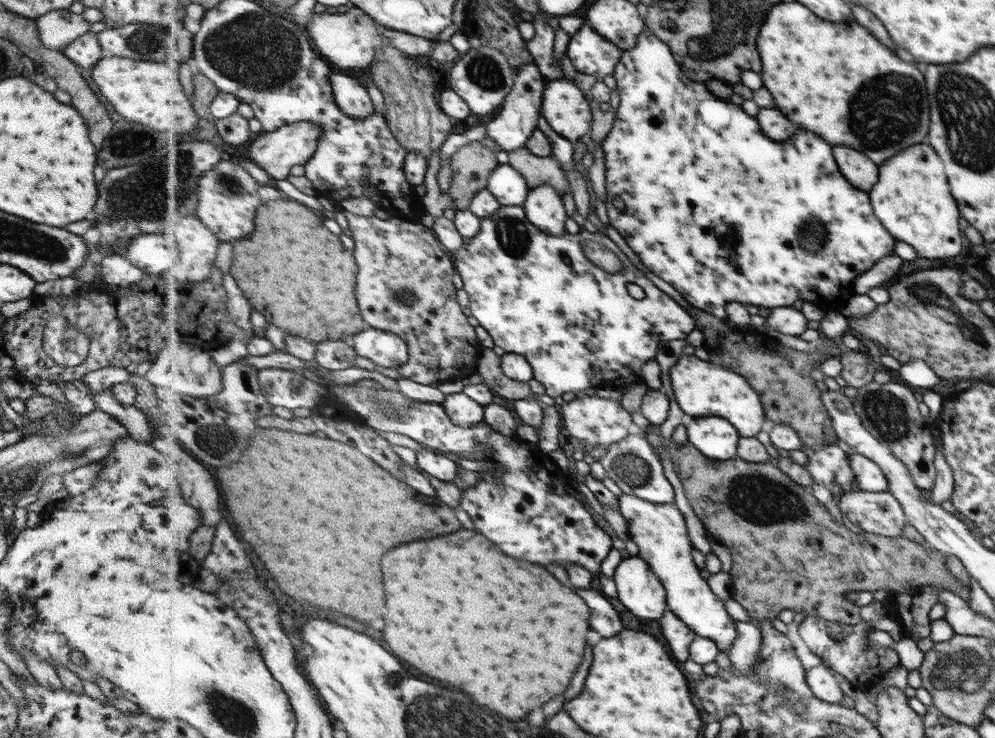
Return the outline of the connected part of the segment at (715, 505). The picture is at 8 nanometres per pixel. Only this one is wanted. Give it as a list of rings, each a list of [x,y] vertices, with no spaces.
[[[650,423],[645,431],[641,431],[650,440],[655,450],[660,454],[667,449],[671,454],[675,472],[681,482],[684,484],[686,495],[696,510],[696,513],[702,518],[705,526],[708,528],[709,534],[715,536],[717,540],[722,542],[723,545],[732,549],[734,565],[729,574],[733,579],[732,598],[741,604],[746,610],[752,620],[759,621],[762,618],[775,618],[779,616],[782,610],[791,609],[796,613],[800,612],[806,617],[817,616],[828,621],[836,623],[855,625],[857,626],[861,619],[861,608],[850,601],[848,594],[853,591],[867,591],[873,593],[875,590],[886,590],[889,594],[897,592],[907,592],[909,589],[916,589],[920,586],[935,585],[937,588],[949,590],[953,594],[960,596],[965,602],[968,601],[969,585],[960,584],[948,570],[944,567],[944,555],[936,552],[934,549],[924,549],[920,544],[908,539],[907,537],[899,536],[895,538],[863,533],[862,535],[849,531],[844,525],[839,524],[831,518],[831,511],[824,505],[818,497],[814,495],[814,491],[805,490],[805,486],[793,482],[783,470],[777,468],[775,462],[769,461],[765,463],[749,463],[739,456],[732,460],[716,460],[705,456],[693,443],[687,441],[683,446],[677,447],[673,439],[663,439],[659,435],[658,425]]]

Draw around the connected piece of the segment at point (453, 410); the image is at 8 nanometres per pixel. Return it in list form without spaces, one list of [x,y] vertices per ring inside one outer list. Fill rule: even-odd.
[[[464,391],[448,394],[443,404],[453,422],[463,427],[475,426],[485,418],[484,406]]]

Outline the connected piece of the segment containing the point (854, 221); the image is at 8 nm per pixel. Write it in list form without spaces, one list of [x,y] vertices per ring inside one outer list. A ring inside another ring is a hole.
[[[650,28],[639,35],[638,43],[628,51],[624,51],[622,60],[614,72],[617,82],[617,92],[620,95],[620,105],[616,109],[616,119],[609,136],[601,142],[605,154],[605,178],[606,178],[606,208],[610,225],[624,238],[628,246],[639,257],[642,264],[652,273],[679,290],[689,304],[703,308],[714,316],[725,319],[726,306],[730,302],[751,304],[765,308],[791,307],[795,300],[802,299],[818,306],[823,312],[839,312],[846,305],[848,298],[853,296],[853,281],[856,276],[863,274],[865,270],[875,265],[883,256],[889,256],[893,252],[893,238],[887,234],[886,228],[874,216],[873,206],[869,206],[867,200],[869,194],[859,189],[851,188],[851,184],[837,172],[837,166],[831,156],[831,144],[825,142],[815,132],[807,132],[803,128],[798,129],[789,140],[775,142],[769,136],[765,136],[759,128],[757,118],[749,116],[741,106],[731,103],[729,100],[721,100],[709,92],[705,83],[691,80],[682,65],[675,58],[673,49],[666,41],[661,40]],[[615,198],[623,202],[623,209],[615,206]],[[811,218],[817,218],[825,224],[830,232],[827,243],[821,251],[809,253],[803,247],[803,239],[799,231],[807,226]]]

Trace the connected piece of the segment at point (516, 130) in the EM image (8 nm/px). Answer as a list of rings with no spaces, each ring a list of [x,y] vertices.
[[[534,61],[522,64],[515,73],[514,90],[507,96],[507,102],[502,104],[500,113],[493,119],[493,122],[484,124],[489,143],[494,146],[499,145],[510,155],[526,147],[534,131],[538,130],[538,122],[543,115],[542,102],[546,90],[544,74]]]

